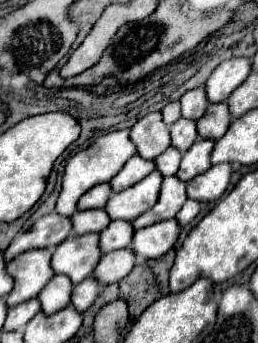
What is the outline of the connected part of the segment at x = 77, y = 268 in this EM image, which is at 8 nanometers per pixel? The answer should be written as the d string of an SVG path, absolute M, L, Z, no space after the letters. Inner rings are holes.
M70 234L70 238L66 238L54 248L52 270L56 274L66 274L72 280L72 284L78 284L94 274L98 258L102 258L98 234Z

